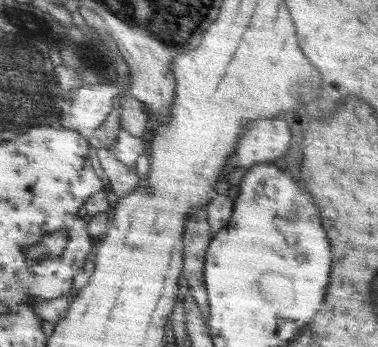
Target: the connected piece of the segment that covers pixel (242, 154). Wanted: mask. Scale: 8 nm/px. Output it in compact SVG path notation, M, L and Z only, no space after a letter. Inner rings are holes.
M259 119L250 122L249 129L237 141L236 151L231 155L226 169L251 168L282 157L288 151L292 137L284 119Z

